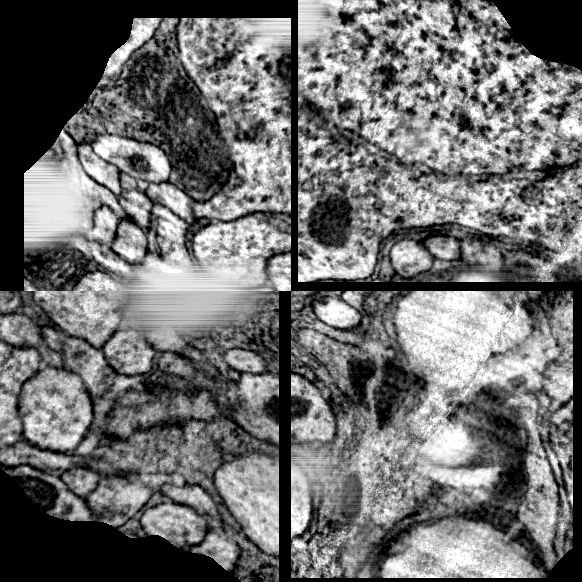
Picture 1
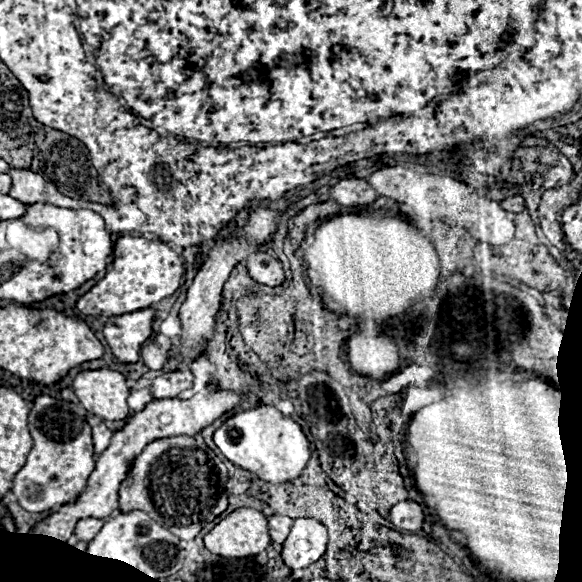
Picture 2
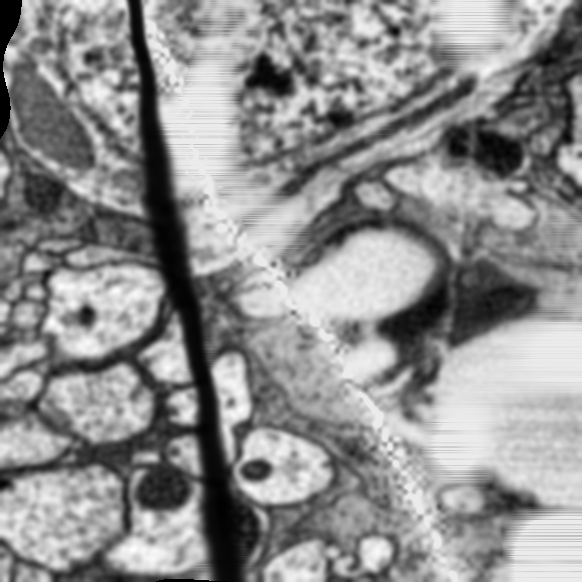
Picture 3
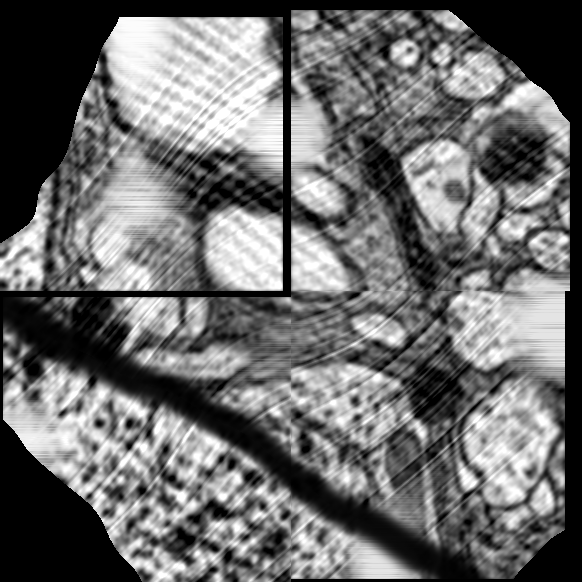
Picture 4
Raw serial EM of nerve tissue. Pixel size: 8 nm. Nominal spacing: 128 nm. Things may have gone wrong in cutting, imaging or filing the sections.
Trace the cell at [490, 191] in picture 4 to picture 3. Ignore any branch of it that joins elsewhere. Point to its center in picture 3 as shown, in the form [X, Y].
[224, 404]

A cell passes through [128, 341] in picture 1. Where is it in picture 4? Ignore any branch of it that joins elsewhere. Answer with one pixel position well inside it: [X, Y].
[552, 249]

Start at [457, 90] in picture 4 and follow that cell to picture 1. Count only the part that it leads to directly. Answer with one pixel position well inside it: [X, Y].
[173, 526]

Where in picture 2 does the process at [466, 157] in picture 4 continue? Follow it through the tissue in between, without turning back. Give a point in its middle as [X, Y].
[267, 444]

